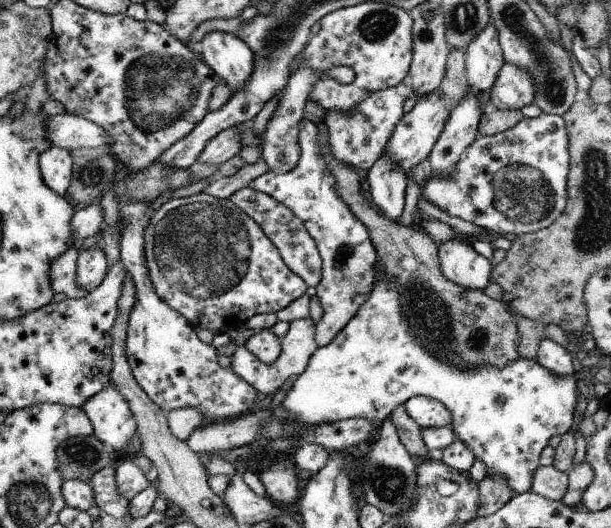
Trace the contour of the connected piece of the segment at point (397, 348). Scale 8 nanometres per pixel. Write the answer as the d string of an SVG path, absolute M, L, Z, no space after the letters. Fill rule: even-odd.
M377 275L377 280L369 299L361 305L357 315L333 338L331 343L317 348L311 355L307 369L287 391L283 409L299 421L301 427L313 429L323 423L333 423L349 418L361 418L372 421L376 426L389 418L391 411L406 403L413 396L425 395L437 399L451 411L452 430L474 453L477 461L483 461L489 477L503 477L515 494L531 490L533 473L540 465L540 455L549 446L549 439L554 435L564 435L573 430L577 410L584 400L579 382L569 377L557 377L547 371L538 361L519 358L507 367L473 367L459 369L455 365L439 361L435 355L427 353L417 339L413 337L407 317L401 311L401 293L399 285L393 279Z

